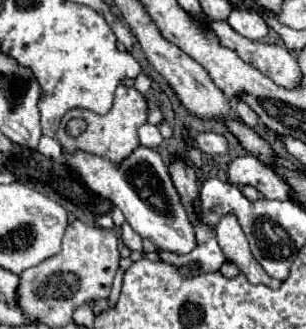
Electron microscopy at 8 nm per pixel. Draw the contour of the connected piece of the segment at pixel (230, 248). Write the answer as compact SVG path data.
M227 213L225 217L221 217L221 221L215 227L215 233L217 233L217 241L219 241L225 257L231 263L235 263L241 269L241 273L247 275L249 281L263 283L271 289L279 289L281 281L269 277L265 273L265 269L259 265L259 261L251 255L247 237L245 237L245 233L233 213Z

